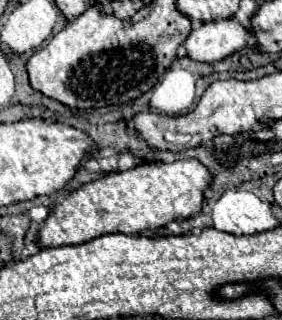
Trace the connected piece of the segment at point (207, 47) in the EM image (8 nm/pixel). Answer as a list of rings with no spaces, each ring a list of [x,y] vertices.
[[[234,19],[198,23],[184,41],[184,49],[192,61],[218,63],[232,53],[244,49],[250,33]]]

